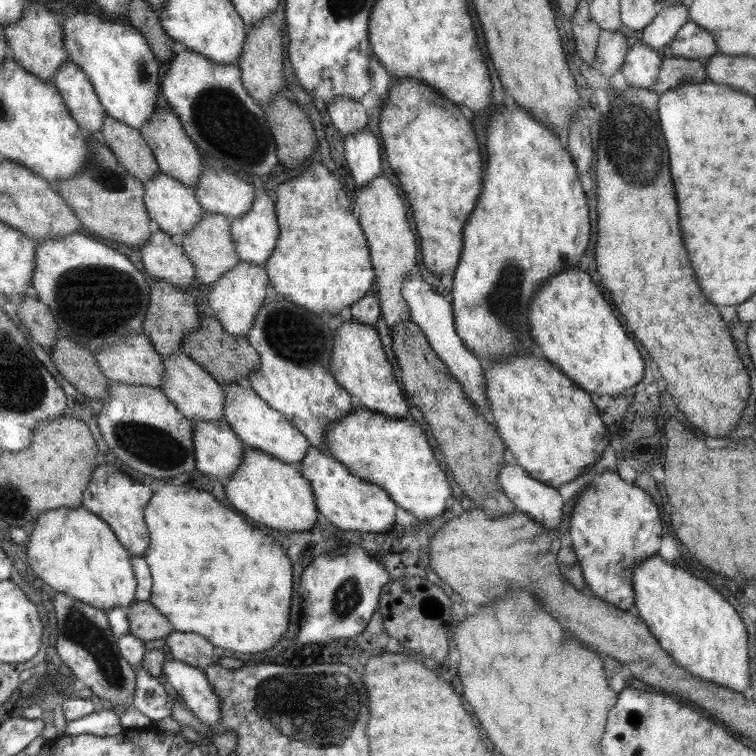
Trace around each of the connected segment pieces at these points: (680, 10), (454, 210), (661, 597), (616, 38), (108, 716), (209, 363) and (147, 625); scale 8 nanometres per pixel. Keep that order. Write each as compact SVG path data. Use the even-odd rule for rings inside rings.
M677 3L657 13L651 24L641 32L641 42L659 52L665 44L669 44L681 26L688 22L688 7Z
M397 77L393 78L387 101L384 101L381 109L379 132L384 158L395 172L399 186L404 190L405 198L409 202L415 230L421 239L423 267L438 278L448 281L461 258L465 223L473 213L477 197L481 194L479 190L483 179L481 178L483 166L471 124L461 116L461 112L455 108L455 103L439 95L433 87L411 77Z
M651 555L635 563L632 580L634 613L647 624L648 629L657 638L657 642L665 651L668 651L677 665L684 667L699 679L717 683L732 691L745 692L747 685L751 682L749 660L747 660L747 654L749 654L747 634L733 606L729 606L719 592L715 592L703 580L691 576L687 570L681 570L663 561L659 555Z
M600 30L595 49L595 62L599 72L606 78L615 74L625 61L628 50L627 38L618 31Z
M102 709L81 718L67 721L63 728L63 735L77 736L89 734L92 736L107 737L122 731L118 716L109 709Z
M203 316L199 329L185 335L184 340L181 341L180 351L193 361L201 363L204 370L221 385L237 383L239 378L249 378L248 375L256 372L260 362L260 356L249 344L247 338L241 335L237 337L226 332L215 316Z
M134 601L125 608L129 632L144 642L164 638L173 631L172 623L151 602Z

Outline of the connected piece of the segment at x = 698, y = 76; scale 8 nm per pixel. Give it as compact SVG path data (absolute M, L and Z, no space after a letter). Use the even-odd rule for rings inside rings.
M670 57L661 65L660 76L651 85L651 90L657 94L677 88L689 82L703 82L705 80L704 61L683 57Z

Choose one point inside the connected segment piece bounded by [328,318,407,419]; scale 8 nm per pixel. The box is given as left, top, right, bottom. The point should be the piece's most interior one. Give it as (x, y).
(358, 364)

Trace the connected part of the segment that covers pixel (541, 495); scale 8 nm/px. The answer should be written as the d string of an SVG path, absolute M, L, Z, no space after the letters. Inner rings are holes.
M506 453L507 461L504 461L497 474L497 482L503 494L514 504L515 511L533 518L533 522L539 522L545 532L555 531L561 522L563 512L563 498L557 493L557 489L547 486L531 478L521 467L517 466Z

